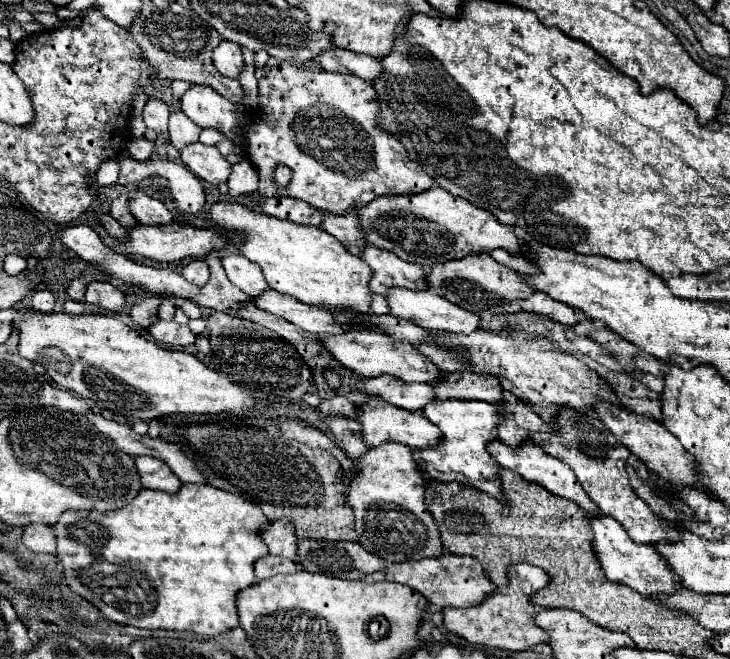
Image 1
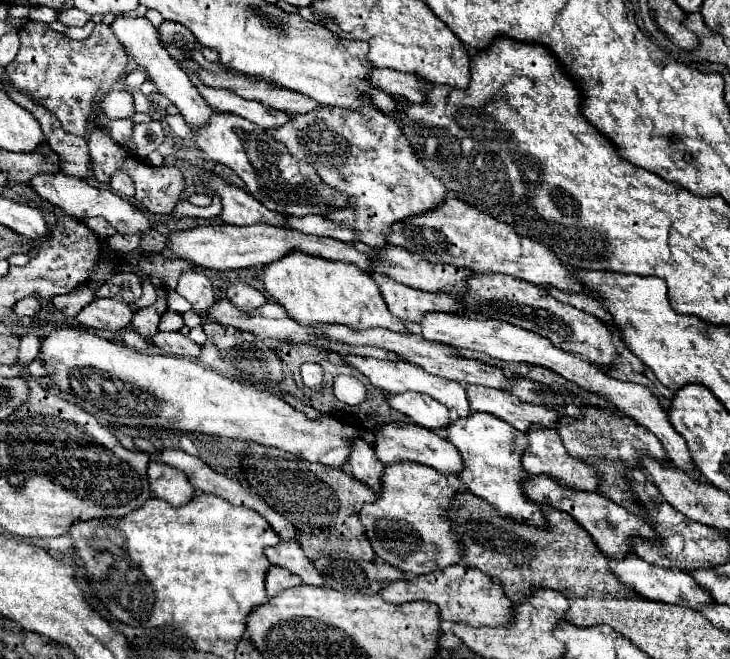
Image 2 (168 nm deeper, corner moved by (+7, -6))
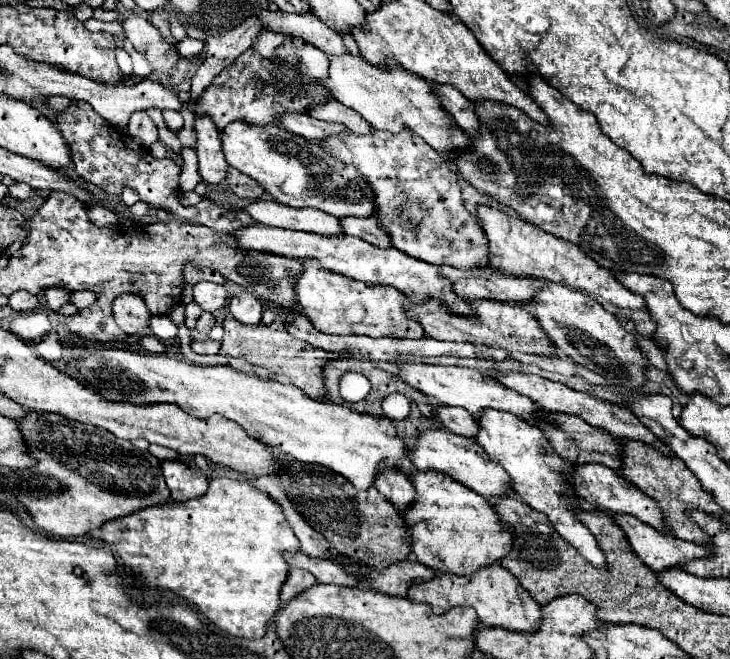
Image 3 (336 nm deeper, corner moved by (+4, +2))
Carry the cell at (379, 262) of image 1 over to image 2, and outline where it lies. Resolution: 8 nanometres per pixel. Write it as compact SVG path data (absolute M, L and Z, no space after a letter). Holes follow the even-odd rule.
M372 274L372 278L380 286L382 296L388 304L388 310L400 320L420 324L422 316L428 312L450 312L450 314L464 312L460 310L460 304L456 302L456 298L452 298L450 294L430 294L424 290L416 290L416 288L398 284L384 274Z

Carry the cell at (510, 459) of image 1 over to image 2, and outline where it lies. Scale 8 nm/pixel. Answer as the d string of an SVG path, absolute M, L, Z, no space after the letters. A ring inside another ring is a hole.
M532 476L528 482L524 482L524 490L526 490L530 500L534 500L538 504L548 504L556 510L562 510L562 512L570 514L576 522L580 522L608 558L624 558L624 554L634 552L632 550L632 538L644 536L644 540L650 540L650 542L660 540L660 538L656 538L656 530L648 522L644 522L644 518L630 514L626 508L618 506L616 502L604 498L598 492L582 492L582 490L562 488L558 482L554 482L548 476L546 478L544 476Z

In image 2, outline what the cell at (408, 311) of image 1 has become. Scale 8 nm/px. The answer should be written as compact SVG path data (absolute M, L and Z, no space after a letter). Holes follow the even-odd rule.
M426 314L424 320L420 322L422 328L422 336L430 342L444 342L444 344L452 344L456 348L468 348L468 350L478 350L484 352L496 360L506 360L506 362L524 362L524 364L532 364L532 366L542 366L548 368L556 374L560 374L564 380L580 386L586 392L604 396L606 400L610 400L624 416L632 418L638 426L644 426L646 430L650 430L652 434L656 434L656 438L662 442L664 450L668 452L668 458L672 460L674 466L680 466L680 470L692 470L692 474L696 474L696 478L702 478L698 466L692 462L690 454L688 454L688 444L684 438L680 438L680 434L676 434L676 430L672 430L672 424L668 422L668 414L664 412L664 408L660 406L658 398L652 394L652 390L638 386L638 384L630 384L630 382L620 382L610 378L608 374L604 374L600 368L584 362L582 358L562 352L560 348L552 346L552 342L548 342L548 338L542 338L540 334L532 334L524 328L512 326L508 322L496 322L496 320L476 320L464 314Z

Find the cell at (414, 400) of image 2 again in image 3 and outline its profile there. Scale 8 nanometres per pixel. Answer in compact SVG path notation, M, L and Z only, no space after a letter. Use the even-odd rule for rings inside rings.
M437 406L435 408L435 420L449 432L461 434L461 436L475 436L475 418L467 414L467 410L459 410L453 406Z

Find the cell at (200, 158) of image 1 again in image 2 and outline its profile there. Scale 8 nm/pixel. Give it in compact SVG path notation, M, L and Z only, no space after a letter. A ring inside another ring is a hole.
M208 174L202 176L202 184L210 190L214 190L220 200L222 200L222 220L226 224L236 224L236 226L248 226L248 224L270 224L270 226L280 226L280 228L288 228L284 226L286 216L268 210L266 206L262 206L256 198L252 198L252 194L224 182L222 178L218 178L216 174Z

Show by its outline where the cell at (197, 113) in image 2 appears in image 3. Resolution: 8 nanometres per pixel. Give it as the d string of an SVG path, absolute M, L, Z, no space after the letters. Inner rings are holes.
M195 116L195 150L199 156L199 174L209 184L219 184L225 178L227 172L227 160L221 150L219 142L219 130L215 128L215 122L209 116Z

